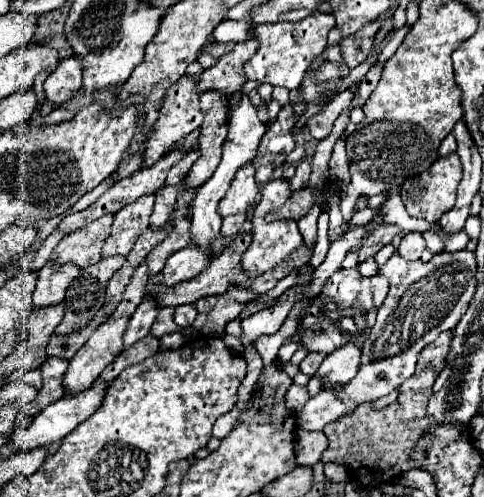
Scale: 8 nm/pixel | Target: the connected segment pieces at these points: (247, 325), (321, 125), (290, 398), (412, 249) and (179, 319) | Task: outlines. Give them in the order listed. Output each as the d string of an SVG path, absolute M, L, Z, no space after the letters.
M294 293L282 295L276 305L268 307L268 309L262 309L262 311L256 311L254 315L242 319L242 329L244 329L242 339L244 339L246 343L248 343L248 341L252 343L254 339L258 339L258 337L262 337L262 335L272 335L272 333L276 333L276 331L282 327L284 319L288 317L294 301L296 301Z
M346 89L346 91L338 93L322 111L313 115L307 121L311 136L318 141L327 137L330 134L337 117L344 109L350 107L352 99L354 99L354 93L352 93L350 89Z
M290 385L290 389L286 391L286 399L284 399L284 403L286 403L286 409L290 409L290 411L298 413L298 411L304 407L304 403L306 403L306 401L308 401L306 387Z
M406 233L400 241L400 247L398 247L398 253L404 257L404 259L420 259L422 251L426 249L426 243L422 239L420 233Z
M186 303L182 307L176 307L176 311L174 311L174 323L178 327L190 327L192 321L194 321L194 317L196 317L196 313L198 311L196 311L196 307L192 303Z

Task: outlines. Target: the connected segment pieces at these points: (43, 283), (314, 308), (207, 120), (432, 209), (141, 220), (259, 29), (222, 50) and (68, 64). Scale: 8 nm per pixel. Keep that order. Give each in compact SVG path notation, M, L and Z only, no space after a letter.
M46 263L38 271L38 281L36 281L36 289L34 289L34 309L54 307L54 305L62 303L66 289L76 275L78 275L76 265L68 263L68 265L62 265L60 269L54 271L52 265Z
M338 269L332 273L320 295L312 299L300 317L298 343L308 353L332 353L348 343L362 345L376 321L376 311L388 293L388 279L382 275L362 277L358 269Z
M208 91L206 95L200 97L200 109L204 113L204 123L200 127L198 135L198 147L200 157L194 161L192 169L188 175L182 179L184 189L196 189L210 175L216 171L220 163L220 153L222 153L222 143L226 141L226 113L228 113L228 99L224 95L218 95L216 91Z
M450 153L446 157L440 157L438 161L432 163L428 173L424 171L422 175L418 175L418 181L410 179L410 181L406 181L402 185L402 201L404 201L406 209L408 209L408 213L412 217L436 223L444 211L450 211L450 207L454 207L456 187L458 187L460 179L462 179L462 167L460 167L458 155Z
M144 195L134 203L122 207L114 215L112 231L102 245L102 257L128 255L136 239L148 229L148 217L154 205L154 195Z
M312 13L302 21L294 23L260 23L252 27L252 37L258 41L256 53L244 63L242 71L246 79L258 83L270 83L274 87L298 89L310 61L326 47L326 35L334 27L330 13Z
M214 41L214 43L206 43L206 47L202 47L202 53L208 53L208 55L218 59L218 57L226 55L228 51L232 51L234 45L236 43L218 43L218 41Z
M80 55L62 59L58 69L50 73L44 81L46 99L50 99L54 105L60 105L62 101L70 99L82 87L82 65L84 63Z

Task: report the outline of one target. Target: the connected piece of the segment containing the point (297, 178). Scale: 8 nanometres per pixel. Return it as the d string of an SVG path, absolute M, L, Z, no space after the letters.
M302 159L296 167L296 173L294 173L294 191L306 187L308 177L310 177L310 159Z

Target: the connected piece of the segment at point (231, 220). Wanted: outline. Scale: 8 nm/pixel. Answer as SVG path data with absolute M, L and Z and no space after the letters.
M232 215L232 217L226 217L224 223L222 223L222 235L224 235L224 237L238 235L244 221L246 221L246 215Z

